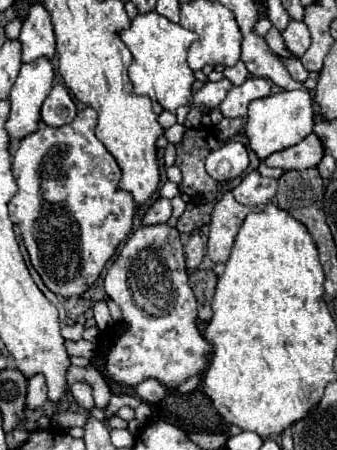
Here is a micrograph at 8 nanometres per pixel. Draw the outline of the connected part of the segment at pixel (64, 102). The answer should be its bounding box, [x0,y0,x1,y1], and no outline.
[42,84,76,126]

